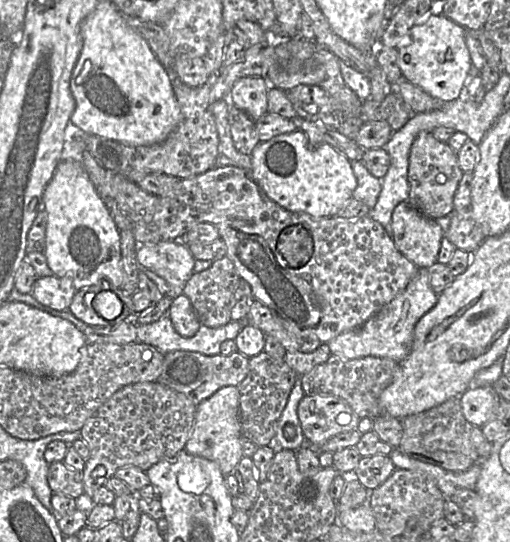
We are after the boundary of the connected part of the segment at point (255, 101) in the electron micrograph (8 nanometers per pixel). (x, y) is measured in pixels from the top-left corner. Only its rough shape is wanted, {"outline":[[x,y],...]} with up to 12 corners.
{"outline":[[239,79],[230,103],[256,121],[268,113],[270,84]]}

